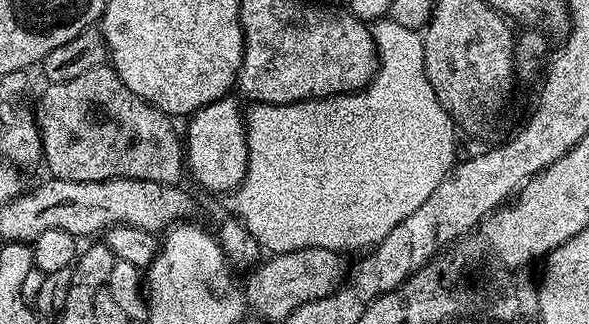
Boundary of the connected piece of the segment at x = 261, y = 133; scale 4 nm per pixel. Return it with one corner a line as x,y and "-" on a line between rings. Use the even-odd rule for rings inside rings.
388,17
376,20
371,27
373,39
377,42
377,74
370,78
366,87
360,91
351,91
347,95
331,95
328,99
304,99
302,103
253,103
248,108
244,116
245,140
249,150
249,164
245,180
237,186
236,191
232,192
233,199
232,214
241,222
247,225
247,229
256,237
262,248
269,253
280,253
282,251
298,251
308,247
318,247
319,249
331,249
348,253
348,251
364,252
366,249
372,249
378,243
382,243
435,189
439,189
439,184
443,177
447,177
458,162
457,155
457,131
455,120
447,109
435,97
435,89
431,89
431,81
427,81
427,69
423,65
423,35
421,31
412,31
403,29

